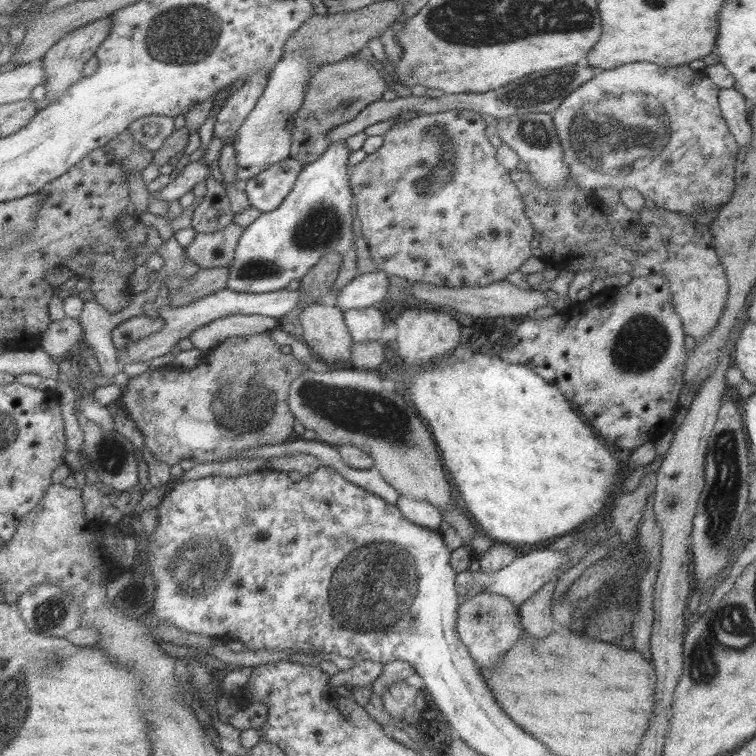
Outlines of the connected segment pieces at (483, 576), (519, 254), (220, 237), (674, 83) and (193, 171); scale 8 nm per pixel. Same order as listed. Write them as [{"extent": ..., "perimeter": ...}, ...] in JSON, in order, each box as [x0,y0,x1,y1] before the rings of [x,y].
[{"extent":[455,548,569,607],"perimeter":[[[544,548],[543,550],[535,550],[529,554],[517,554],[516,557],[507,566],[495,570],[495,572],[470,572],[468,569],[455,573],[455,584],[457,587],[463,586],[469,590],[471,586],[482,586],[479,592],[487,592],[489,594],[499,594],[511,600],[518,607],[526,598],[537,592],[542,585],[551,580],[555,576],[555,572],[563,570],[563,566],[567,564],[569,557],[563,551],[555,551]]]},{"extent":[347,110,535,287],"perimeter":[[[446,110],[435,114],[422,114],[414,118],[393,123],[382,134],[382,144],[377,150],[366,153],[359,163],[355,164],[351,178],[347,180],[356,208],[357,220],[361,223],[361,234],[367,246],[371,260],[379,270],[388,276],[405,278],[409,283],[425,282],[433,286],[474,287],[485,286],[501,280],[515,272],[527,258],[531,257],[529,242],[535,238],[533,227],[525,216],[523,201],[517,187],[511,182],[509,172],[500,166],[496,159],[496,149],[485,136],[486,123],[474,110]]]},{"extent":[184,221,243,268],"perimeter":[[[232,221],[215,232],[195,233],[193,240],[184,247],[184,254],[199,268],[229,266],[241,234],[243,234],[243,227]]]},{"extent":[550,62,739,217],"perimeter":[[[633,62],[633,64],[624,64],[611,69],[599,70],[593,78],[583,82],[581,86],[577,86],[571,94],[568,94],[561,101],[557,108],[550,112],[555,134],[562,148],[563,162],[571,168],[570,177],[574,179],[575,184],[581,189],[591,189],[594,191],[597,188],[609,188],[619,191],[625,188],[633,188],[644,199],[652,201],[656,207],[691,215],[692,217],[695,214],[706,215],[716,209],[719,210],[721,206],[731,199],[733,194],[736,172],[735,156],[739,148],[735,138],[733,138],[733,134],[727,130],[728,126],[725,119],[721,116],[721,111],[719,111],[719,105],[717,104],[719,90],[719,87],[705,73],[690,69],[688,64],[663,68],[657,66],[657,64],[649,64],[649,62]]]},{"extent":[154,161,211,203],"perimeter":[[[204,161],[187,162],[183,171],[176,178],[154,193],[155,198],[157,201],[166,200],[168,203],[177,201],[180,196],[191,191],[197,182],[205,182],[207,178],[211,178],[210,168]]]}]

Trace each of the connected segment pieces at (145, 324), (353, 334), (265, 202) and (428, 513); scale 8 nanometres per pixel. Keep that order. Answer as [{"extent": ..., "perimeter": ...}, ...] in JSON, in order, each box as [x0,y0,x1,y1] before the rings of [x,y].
[{"extent":[111,312,164,350],"perimeter":[[[157,312],[149,314],[145,313],[137,315],[123,322],[119,322],[113,330],[111,330],[111,342],[115,350],[119,350],[123,347],[127,347],[127,343],[131,341],[137,341],[137,339],[143,339],[151,335],[151,333],[161,330],[164,324],[163,313]]]},{"extent":[342,306,384,343],"perimeter":[[[377,306],[349,309],[342,312],[352,343],[379,341],[384,322]]]},{"extent":[244,158,304,213],"perimeter":[[[285,158],[275,162],[257,177],[244,183],[244,191],[249,201],[249,207],[256,208],[261,213],[275,210],[289,194],[293,182],[304,168],[302,163],[294,158]]]},{"extent":[395,494,442,531],"perimeter":[[[403,494],[399,495],[395,506],[399,513],[409,522],[437,531],[442,521],[442,514],[431,504],[424,501],[415,501]]]}]

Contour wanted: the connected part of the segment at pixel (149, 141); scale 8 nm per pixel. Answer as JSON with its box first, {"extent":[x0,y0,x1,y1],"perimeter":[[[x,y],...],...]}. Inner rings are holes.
{"extent":[127,114,173,150],"perimeter":[[[157,114],[141,116],[129,123],[127,131],[131,133],[133,141],[147,150],[157,150],[173,131],[173,119],[171,116],[159,116]]]}

